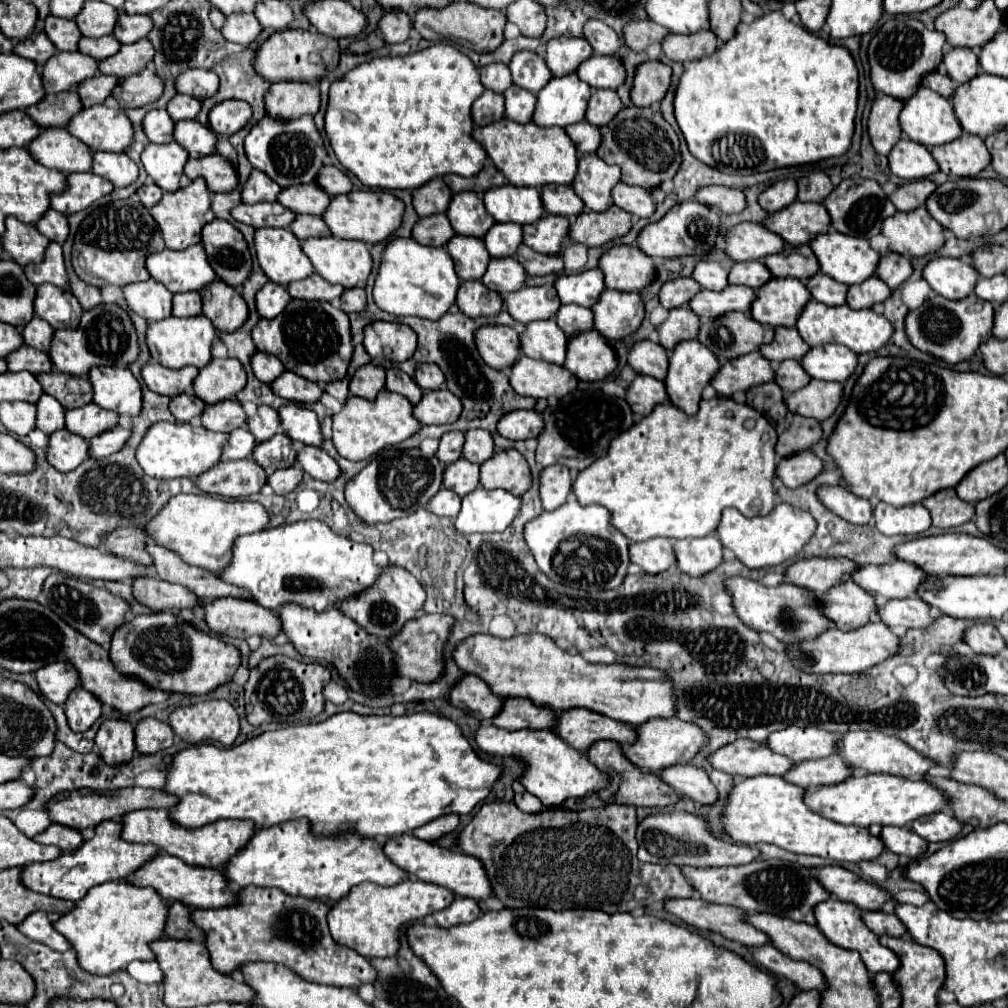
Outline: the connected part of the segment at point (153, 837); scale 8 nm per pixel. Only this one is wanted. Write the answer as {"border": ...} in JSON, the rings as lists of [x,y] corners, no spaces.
{"border":[[[142,809],[142,811],[132,811],[122,817],[124,829],[122,829],[122,839],[130,843],[152,843],[160,847],[162,851],[182,859],[188,865],[200,865],[200,867],[212,867],[220,869],[226,859],[232,859],[246,843],[254,837],[256,825],[254,821],[220,821],[220,823],[210,823],[198,829],[186,829],[178,827],[178,823],[170,823],[170,811],[168,809]]]}

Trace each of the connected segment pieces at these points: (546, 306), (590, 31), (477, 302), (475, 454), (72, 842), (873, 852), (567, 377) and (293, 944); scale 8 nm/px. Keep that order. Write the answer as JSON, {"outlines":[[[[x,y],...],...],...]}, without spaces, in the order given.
{"outlines":[[[[524,285],[504,297],[504,307],[512,319],[520,323],[530,323],[536,319],[552,319],[560,307],[558,295],[552,287],[530,287]]],[[[588,19],[584,25],[584,39],[592,45],[594,55],[614,55],[622,47],[620,37],[598,19]]],[[[462,281],[456,295],[456,305],[468,317],[496,315],[502,309],[502,297],[490,291],[482,281]]],[[[474,429],[474,431],[466,431],[464,435],[466,435],[466,443],[462,447],[462,455],[468,461],[480,465],[482,461],[486,461],[494,455],[494,441],[488,431]]],[[[56,823],[56,825],[50,825],[46,831],[42,831],[40,835],[36,835],[34,841],[44,843],[44,845],[56,845],[62,851],[70,853],[70,851],[76,851],[80,847],[80,843],[84,843],[84,837],[78,829]]],[[[758,775],[742,779],[734,785],[730,801],[724,809],[724,827],[736,843],[772,843],[792,853],[830,857],[834,861],[848,863],[872,861],[886,849],[882,839],[870,835],[868,829],[840,825],[830,819],[824,819],[810,807],[806,809],[804,793],[806,789],[796,787],[776,775]]],[[[526,355],[518,357],[516,363],[510,367],[508,381],[518,395],[534,399],[550,395],[564,397],[570,391],[574,391],[578,385],[578,379],[570,375],[570,371],[566,371],[564,367],[530,359]]],[[[240,889],[240,903],[224,909],[194,909],[192,921],[206,931],[206,947],[214,969],[230,975],[252,961],[280,963],[308,981],[352,987],[374,983],[378,973],[370,961],[356,951],[338,945],[326,923],[330,907],[316,899],[292,897],[280,889]]]]}

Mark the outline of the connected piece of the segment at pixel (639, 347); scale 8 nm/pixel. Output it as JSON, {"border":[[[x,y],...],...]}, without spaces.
{"border":[[[644,339],[628,349],[628,365],[638,375],[650,375],[662,381],[668,371],[668,353],[660,343]]]}

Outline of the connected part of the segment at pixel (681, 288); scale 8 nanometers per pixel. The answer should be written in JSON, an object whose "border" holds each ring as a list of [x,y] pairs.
{"border":[[[678,277],[662,285],[660,289],[660,305],[664,309],[674,309],[686,305],[702,287],[692,277]]]}

